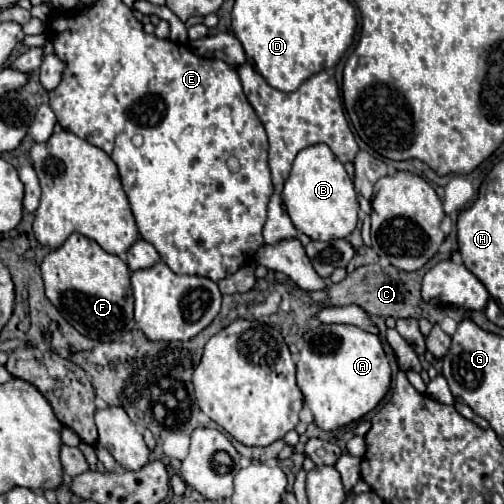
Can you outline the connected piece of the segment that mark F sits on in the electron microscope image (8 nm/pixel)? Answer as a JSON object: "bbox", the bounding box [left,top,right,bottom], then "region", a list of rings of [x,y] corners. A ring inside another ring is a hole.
{"bbox":[40,234,136,342],"region":[[[72,234],[60,248],[52,250],[42,260],[40,270],[48,300],[80,334],[100,342],[114,342],[136,328],[130,268],[118,256],[102,250],[94,240]]]}

